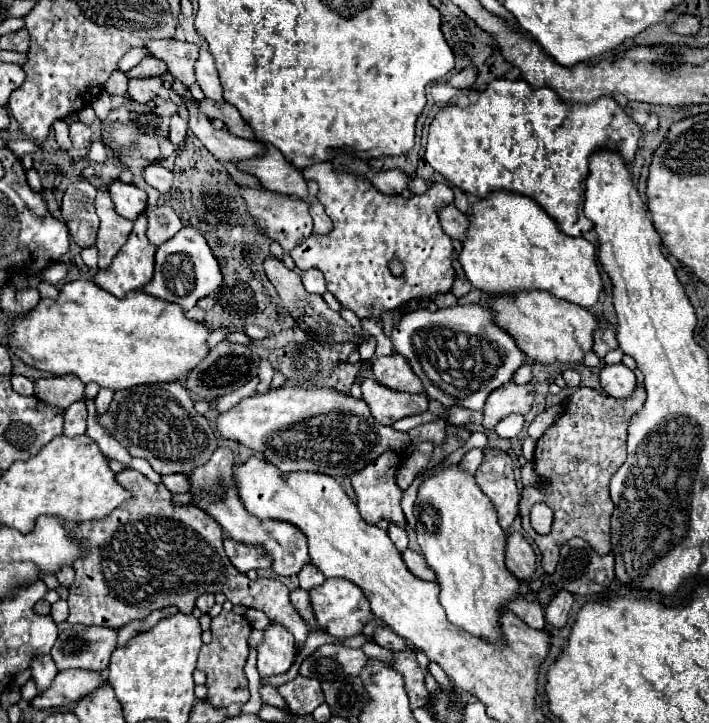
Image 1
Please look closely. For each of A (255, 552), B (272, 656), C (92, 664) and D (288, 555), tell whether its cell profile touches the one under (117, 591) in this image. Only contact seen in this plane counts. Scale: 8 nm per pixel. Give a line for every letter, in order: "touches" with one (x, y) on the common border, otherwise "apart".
A: touches (230, 560)
B: touches (287, 630)
C: touches (91, 626)
D: touches (207, 515)

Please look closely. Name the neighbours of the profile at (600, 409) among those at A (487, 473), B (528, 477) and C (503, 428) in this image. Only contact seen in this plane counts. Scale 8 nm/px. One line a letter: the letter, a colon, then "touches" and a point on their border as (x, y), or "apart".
A: touches (518, 503)
B: touches (535, 474)
C: apart

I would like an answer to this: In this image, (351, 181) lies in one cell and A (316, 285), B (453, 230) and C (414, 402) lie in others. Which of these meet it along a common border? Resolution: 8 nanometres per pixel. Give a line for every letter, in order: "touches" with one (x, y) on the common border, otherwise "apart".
A: touches (320, 271)
B: touches (439, 219)
C: apart

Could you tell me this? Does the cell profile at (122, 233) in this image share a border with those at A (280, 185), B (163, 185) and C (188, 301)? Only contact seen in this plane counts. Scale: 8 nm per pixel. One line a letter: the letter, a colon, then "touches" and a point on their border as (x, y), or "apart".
A: apart
B: apart
C: apart

